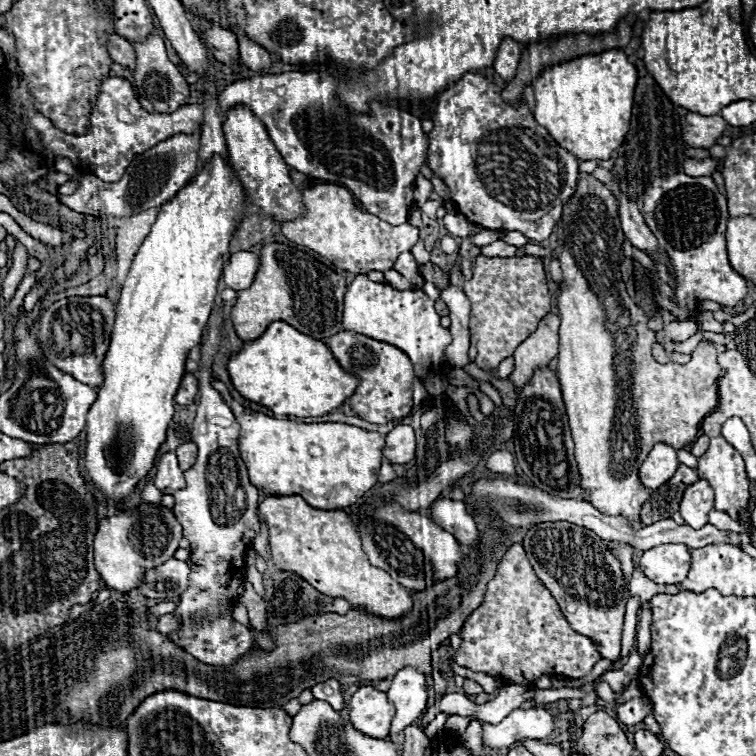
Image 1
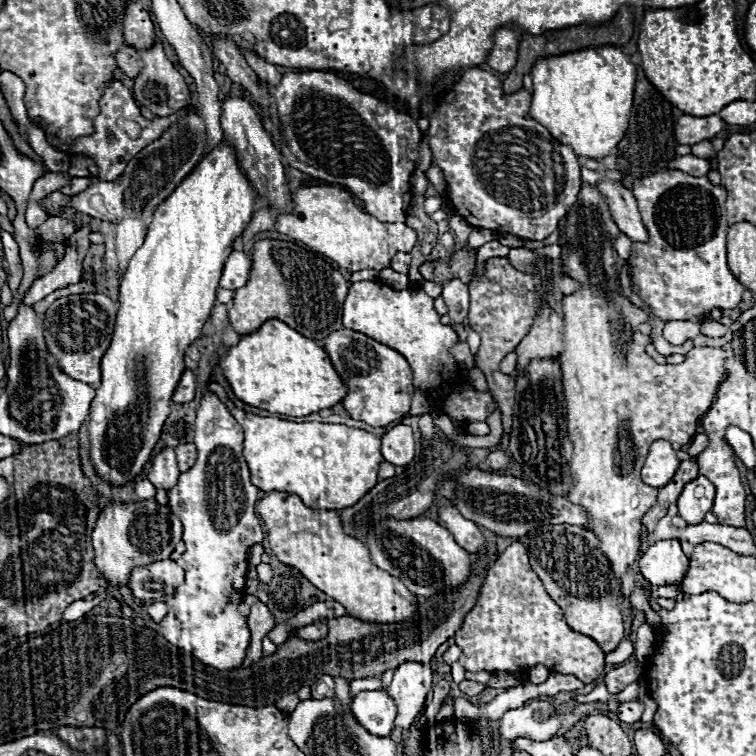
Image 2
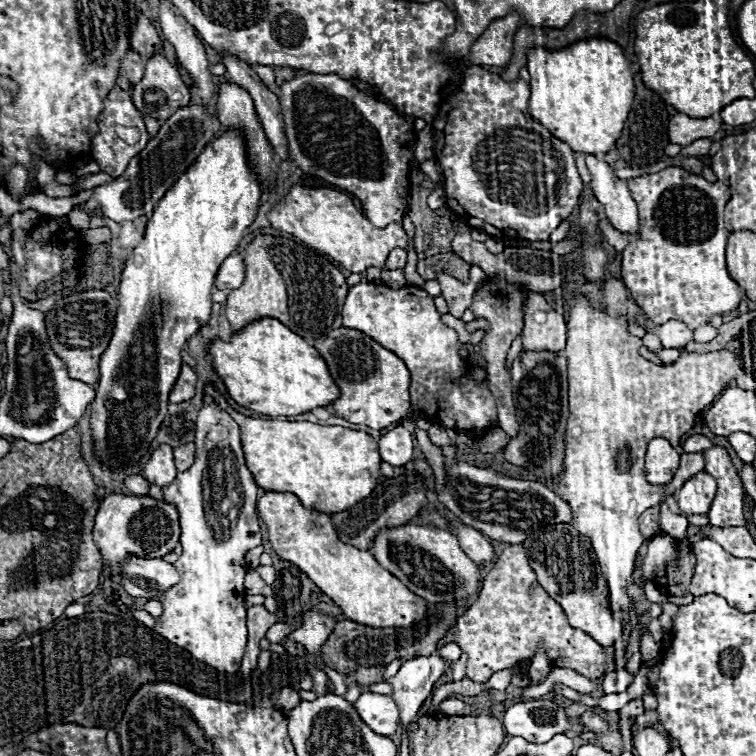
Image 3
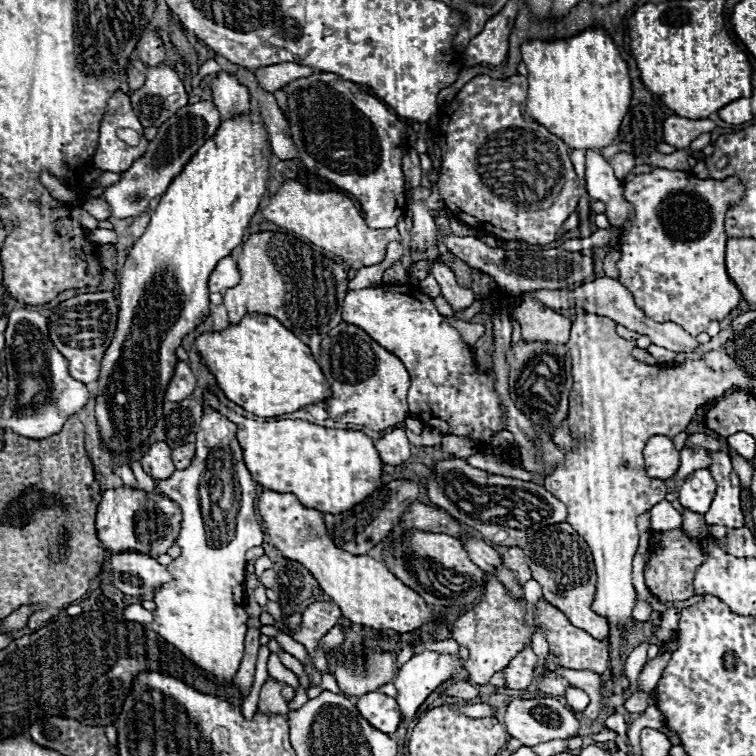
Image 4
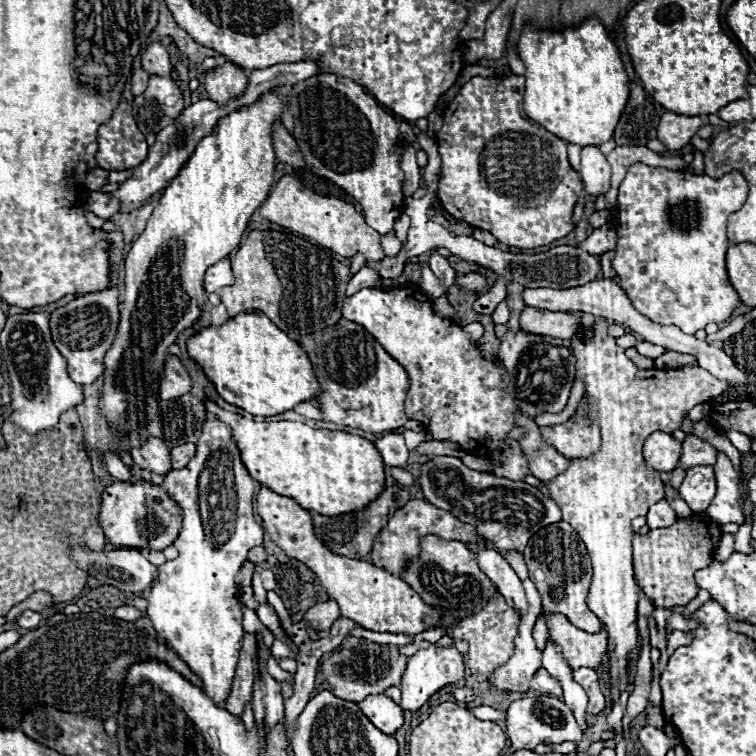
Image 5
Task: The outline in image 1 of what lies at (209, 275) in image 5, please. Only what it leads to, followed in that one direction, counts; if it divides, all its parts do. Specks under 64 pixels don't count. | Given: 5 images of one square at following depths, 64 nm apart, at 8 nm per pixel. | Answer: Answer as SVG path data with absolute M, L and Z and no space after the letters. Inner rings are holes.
M248 250L232 254L230 262L224 266L224 284L234 290L246 290L252 286L256 272L260 268L260 256Z

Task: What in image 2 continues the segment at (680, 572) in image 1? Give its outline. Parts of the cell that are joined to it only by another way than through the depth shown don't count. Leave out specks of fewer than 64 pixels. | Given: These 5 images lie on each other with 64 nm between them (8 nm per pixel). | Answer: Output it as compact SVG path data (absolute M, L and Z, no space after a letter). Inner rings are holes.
M660 540L656 544L652 544L644 556L638 562L640 572L644 574L644 578L654 584L654 586L668 586L668 584L680 584L686 576L686 568L688 568L688 556L682 552L680 542L678 540Z

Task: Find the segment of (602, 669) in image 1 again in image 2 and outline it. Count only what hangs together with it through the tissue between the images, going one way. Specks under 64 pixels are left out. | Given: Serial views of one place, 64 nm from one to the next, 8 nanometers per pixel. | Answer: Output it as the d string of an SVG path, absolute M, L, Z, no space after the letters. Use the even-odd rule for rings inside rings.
M628 630L624 640L620 642L620 646L614 652L605 656L605 663L619 664L624 662L624 660L628 660L632 654L634 654L634 646L632 646L632 640L630 640L630 630Z

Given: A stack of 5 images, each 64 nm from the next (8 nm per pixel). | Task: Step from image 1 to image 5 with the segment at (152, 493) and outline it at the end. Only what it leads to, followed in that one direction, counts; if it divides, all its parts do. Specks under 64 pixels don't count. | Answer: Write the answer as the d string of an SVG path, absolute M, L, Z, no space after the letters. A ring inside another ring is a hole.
M106 452L106 466L108 466L108 472L110 472L116 480L132 482L130 468L128 468L120 458L116 458L116 454L114 454L114 452Z

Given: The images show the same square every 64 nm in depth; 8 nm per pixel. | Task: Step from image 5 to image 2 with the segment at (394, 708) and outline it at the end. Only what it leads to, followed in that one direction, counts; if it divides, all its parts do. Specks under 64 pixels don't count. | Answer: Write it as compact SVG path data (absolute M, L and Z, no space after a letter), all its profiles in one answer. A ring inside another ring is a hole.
M364 690L352 698L350 710L360 726L364 726L374 736L390 736L396 704L384 690Z

